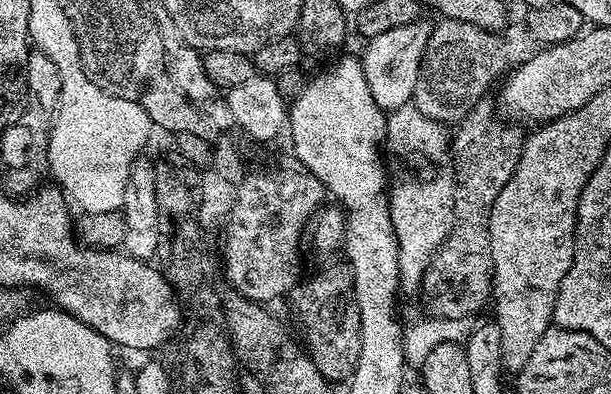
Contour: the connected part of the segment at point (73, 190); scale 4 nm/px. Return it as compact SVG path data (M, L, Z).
M59 56L57 70L61 70L61 94L55 123L51 125L51 137L47 147L47 167L55 175L54 183L72 201L80 204L84 213L101 214L105 211L120 211L125 202L125 182L129 182L128 164L135 155L144 137L153 133L153 126L138 112L134 104L123 104L113 94L101 90L85 74L81 64L75 64L75 56Z

